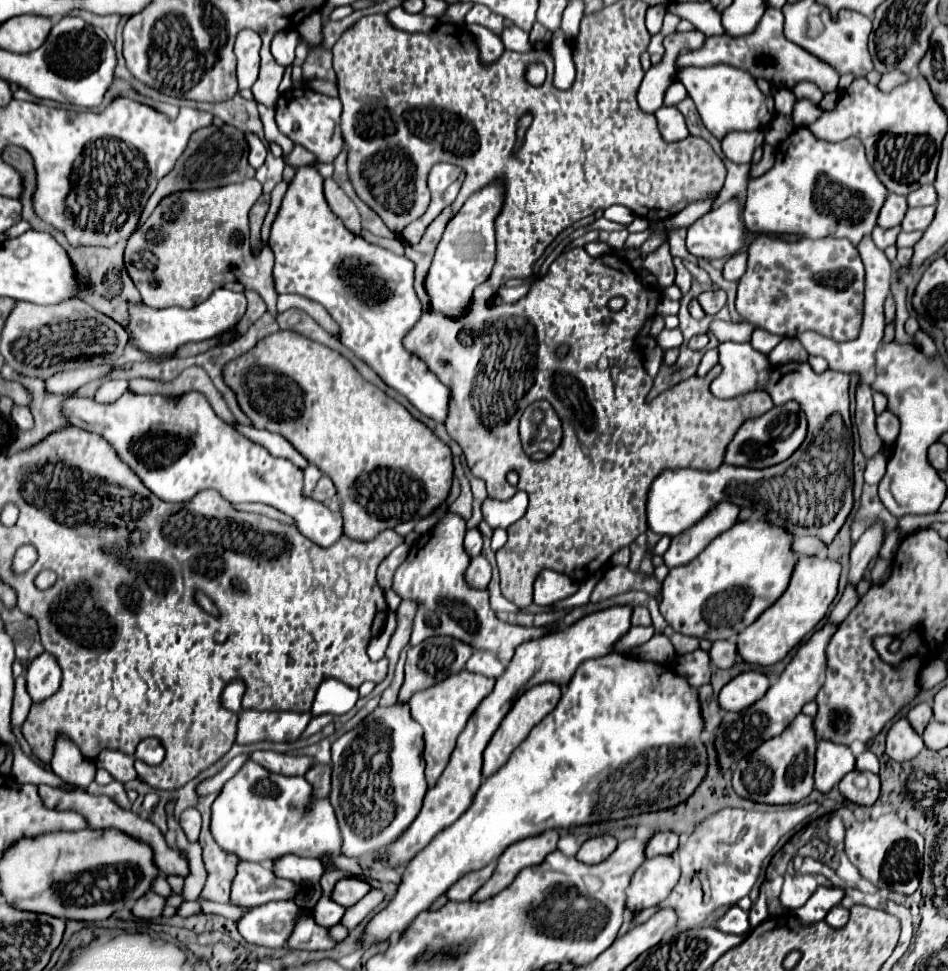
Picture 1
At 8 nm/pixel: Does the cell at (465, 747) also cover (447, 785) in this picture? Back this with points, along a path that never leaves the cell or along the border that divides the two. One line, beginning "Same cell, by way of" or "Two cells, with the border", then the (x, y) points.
Same cell, by way of (462, 757)

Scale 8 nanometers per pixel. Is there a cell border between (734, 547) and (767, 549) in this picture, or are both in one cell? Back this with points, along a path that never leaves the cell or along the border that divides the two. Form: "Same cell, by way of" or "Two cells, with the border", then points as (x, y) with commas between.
Same cell, by way of (751, 549)

